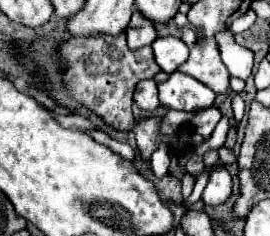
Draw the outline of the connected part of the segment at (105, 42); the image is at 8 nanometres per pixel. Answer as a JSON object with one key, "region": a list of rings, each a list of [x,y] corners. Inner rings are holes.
{"region":[[[120,32],[118,36],[108,36],[108,34],[74,36],[62,44],[60,54],[64,58],[64,74],[66,74],[66,84],[72,98],[78,100],[88,110],[102,116],[106,124],[118,130],[134,132],[138,152],[144,160],[148,160],[160,140],[158,136],[160,118],[146,118],[140,122],[134,120],[132,105],[135,85],[132,85],[132,82],[140,82],[142,78],[156,76],[160,72],[160,66],[156,66],[152,48],[144,46],[140,50],[128,50],[126,34]]]}

